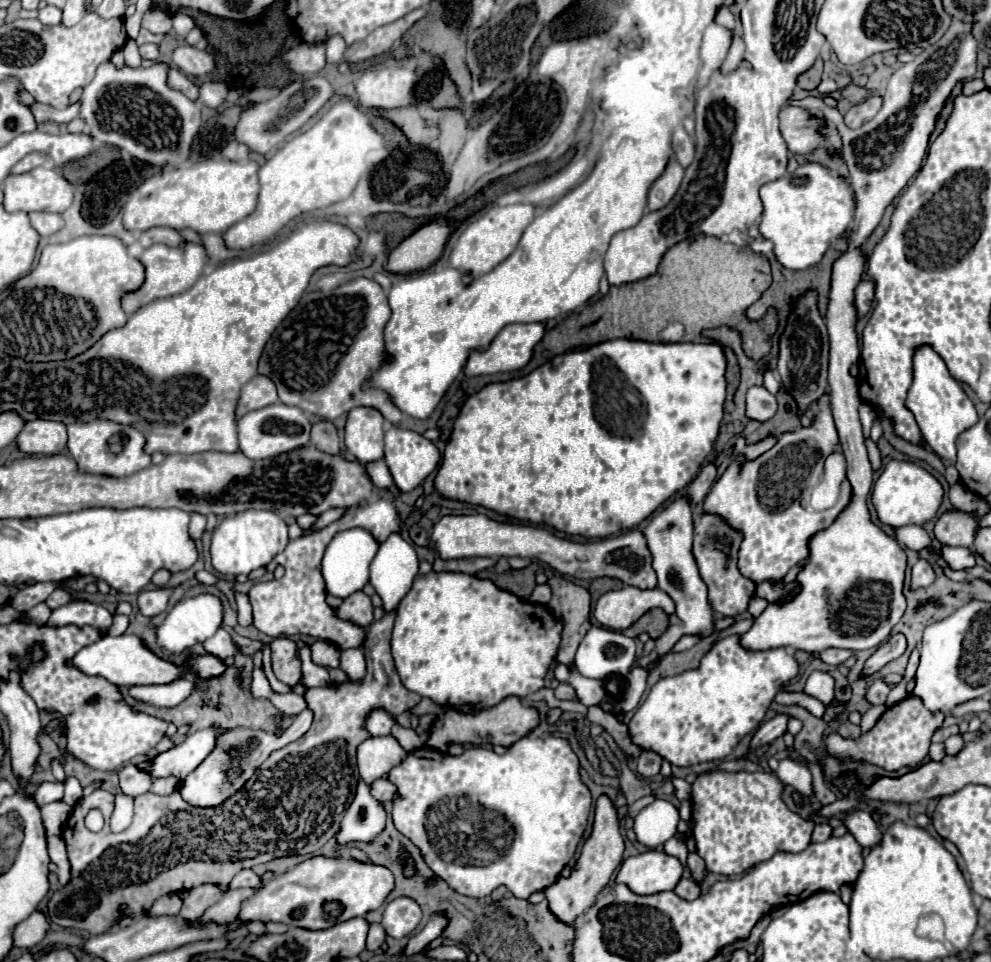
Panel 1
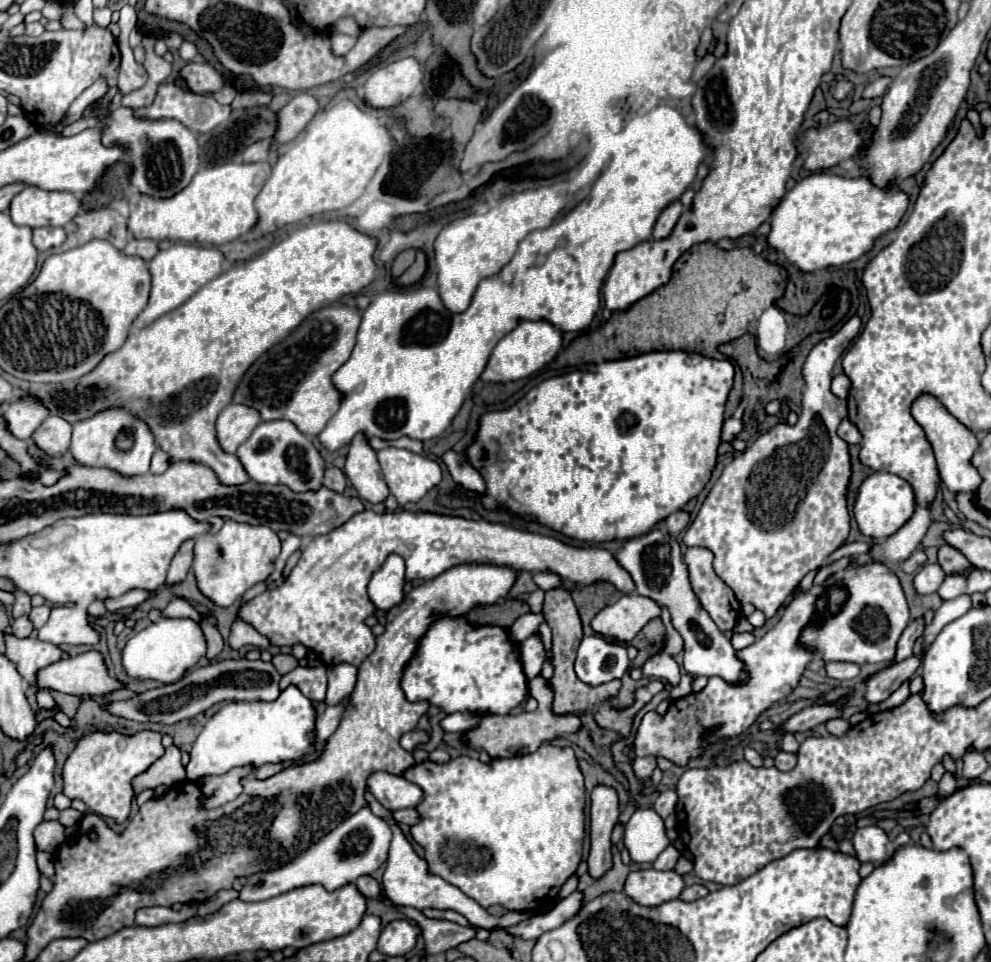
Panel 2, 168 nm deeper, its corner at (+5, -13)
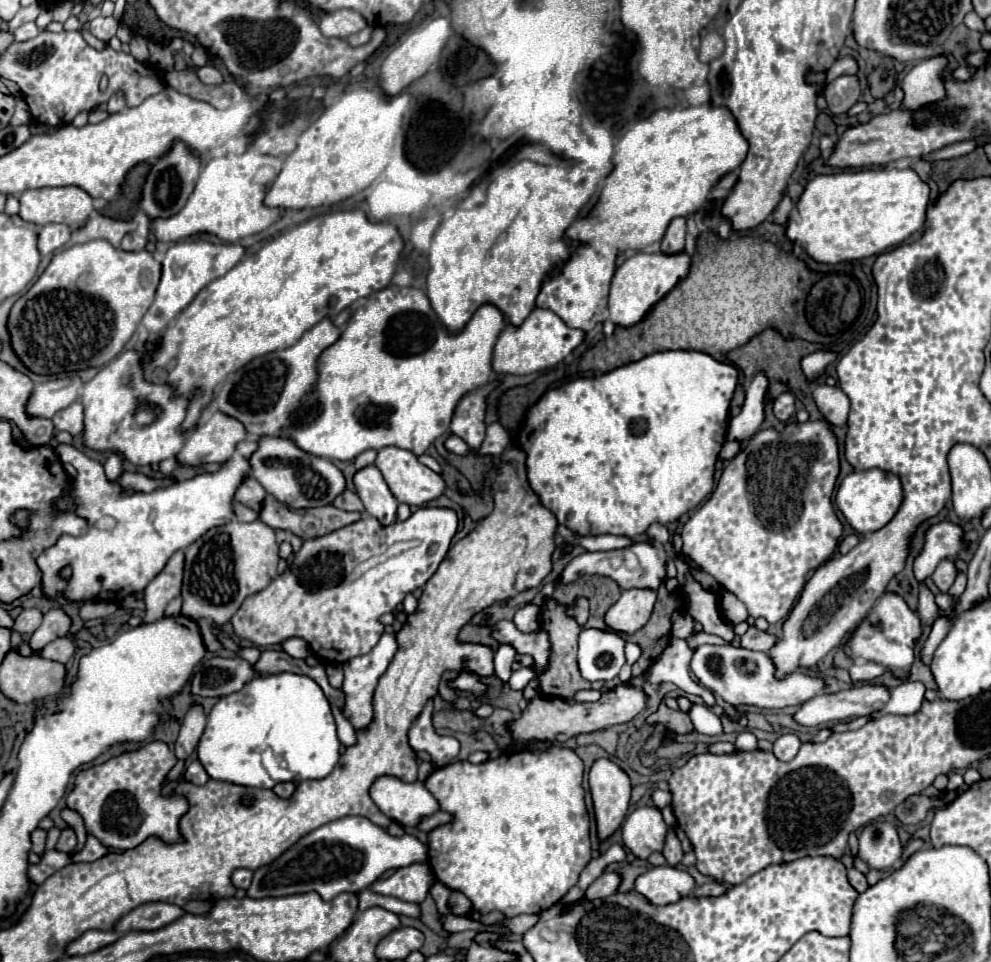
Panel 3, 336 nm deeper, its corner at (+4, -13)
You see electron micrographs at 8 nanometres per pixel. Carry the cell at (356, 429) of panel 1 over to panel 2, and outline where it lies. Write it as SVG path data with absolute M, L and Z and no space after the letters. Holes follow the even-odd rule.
M357 435L349 447L345 459L345 475L357 489L359 497L369 503L385 503L389 487L383 481L383 473L377 461L377 453L371 449L365 435Z

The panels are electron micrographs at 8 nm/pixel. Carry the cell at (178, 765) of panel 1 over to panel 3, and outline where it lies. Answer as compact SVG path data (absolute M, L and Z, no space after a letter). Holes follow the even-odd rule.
M296 673L264 675L252 679L242 691L232 693L228 697L220 697L208 715L204 735L198 743L198 761L204 765L206 773L212 779L228 781L244 787L272 789L276 781L270 779L266 769L262 767L262 753L266 751L266 747L272 747L274 753L280 753L282 763L290 763L290 771L294 771L296 781L322 779L334 769L340 757L340 741L336 737L336 723L330 711L330 703L326 701L316 681Z

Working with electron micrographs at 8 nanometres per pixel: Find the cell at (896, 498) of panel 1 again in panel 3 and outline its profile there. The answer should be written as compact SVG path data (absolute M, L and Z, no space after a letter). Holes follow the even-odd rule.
M868 469L854 471L840 483L836 493L836 505L858 533L870 533L882 529L884 525L888 525L888 521L892 521L892 517L900 509L902 497L902 483L894 473L882 469Z

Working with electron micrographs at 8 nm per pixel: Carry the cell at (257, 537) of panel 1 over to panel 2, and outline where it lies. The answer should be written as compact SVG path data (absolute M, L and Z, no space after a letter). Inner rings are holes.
M225 521L217 533L205 533L195 539L193 575L199 591L217 607L229 607L243 597L255 583L265 581L273 573L273 561L281 553L281 541L273 529L265 525L243 525Z

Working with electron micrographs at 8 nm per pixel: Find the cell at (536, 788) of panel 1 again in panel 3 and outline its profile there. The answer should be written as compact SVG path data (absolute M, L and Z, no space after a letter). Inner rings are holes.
M554 743L540 753L502 753L480 765L454 761L436 767L424 785L438 799L440 809L454 817L448 825L440 825L428 833L428 861L436 879L452 891L464 893L482 915L498 909L506 917L516 917L522 913L540 913L558 903L578 881L592 853L582 777L582 759L572 749Z

